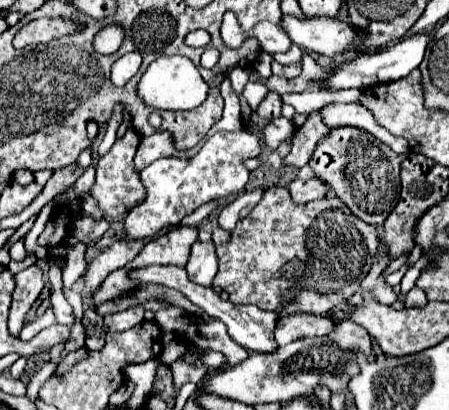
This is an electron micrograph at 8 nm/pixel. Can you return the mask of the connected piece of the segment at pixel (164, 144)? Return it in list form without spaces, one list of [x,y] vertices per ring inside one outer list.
[[[155,131],[153,135],[141,138],[135,155],[135,167],[137,171],[141,171],[143,167],[147,167],[149,163],[161,157],[187,157],[189,153],[197,153],[195,147],[187,151],[179,151],[175,149],[173,135],[169,131]]]

